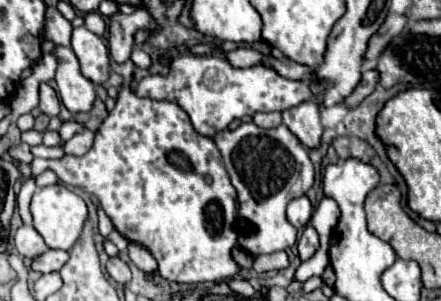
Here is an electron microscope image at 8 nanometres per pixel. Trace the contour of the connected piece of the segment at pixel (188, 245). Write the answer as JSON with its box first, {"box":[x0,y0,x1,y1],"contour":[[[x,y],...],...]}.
{"box":[30,85,240,283],"contour":[[[130,85],[120,89],[114,109],[108,113],[92,149],[84,157],[66,155],[64,159],[34,159],[30,163],[32,177],[44,169],[52,169],[58,179],[70,187],[80,187],[86,193],[100,199],[106,215],[112,219],[114,229],[130,243],[146,247],[158,261],[158,273],[172,283],[220,283],[240,273],[240,265],[232,259],[232,247],[238,243],[236,219],[236,191],[222,165],[222,155],[216,143],[204,135],[198,135],[190,123],[190,117],[178,103],[166,103],[156,99],[142,99],[134,95]]]}

